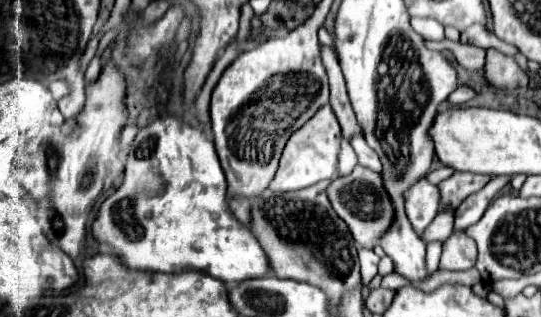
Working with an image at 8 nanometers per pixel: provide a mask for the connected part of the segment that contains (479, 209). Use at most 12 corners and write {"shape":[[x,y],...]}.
{"shape":[[493,177],[455,211],[453,233],[477,223],[491,199],[509,183]]}

